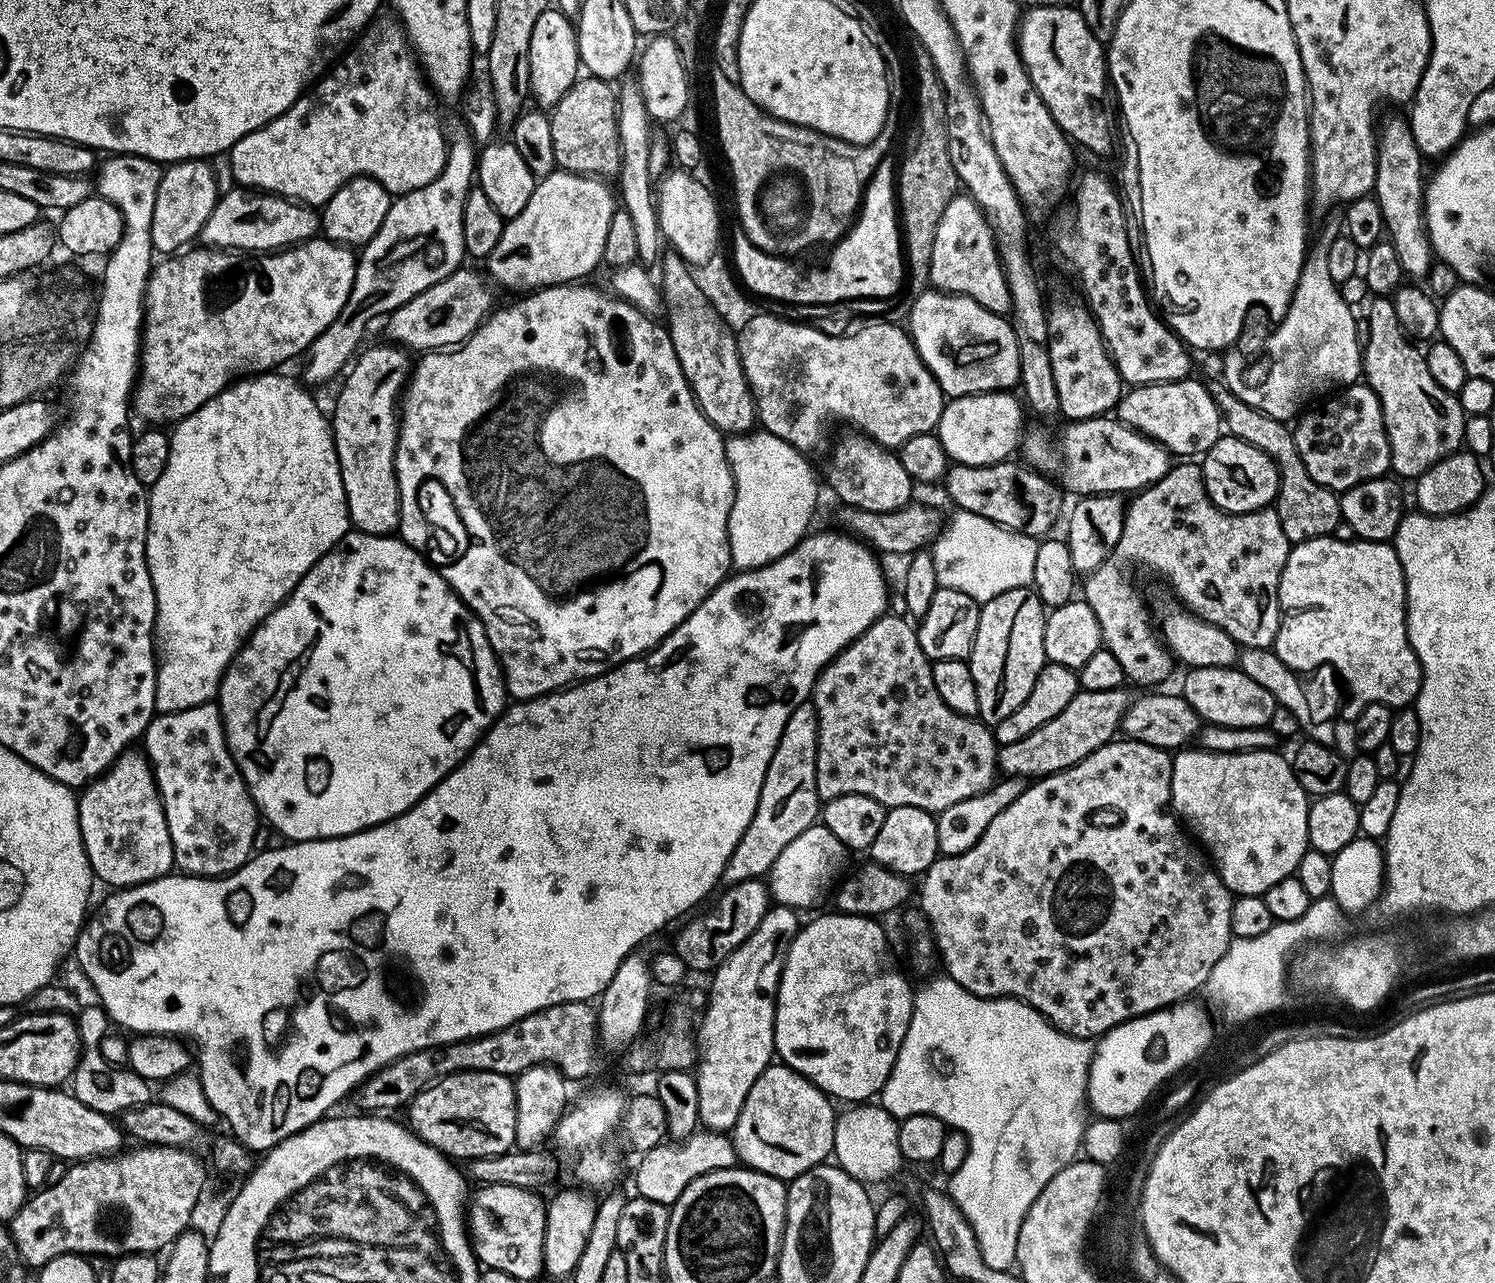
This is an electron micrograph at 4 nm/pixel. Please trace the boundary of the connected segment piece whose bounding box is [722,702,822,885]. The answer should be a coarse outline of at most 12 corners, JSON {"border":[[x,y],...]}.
{"border":[[798,704],[722,877],[767,877],[817,823],[816,705]]}

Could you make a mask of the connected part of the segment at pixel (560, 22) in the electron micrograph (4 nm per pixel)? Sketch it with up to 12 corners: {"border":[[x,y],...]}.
{"border":[[549,6],[530,33],[530,93],[555,108],[581,75],[576,25]]}

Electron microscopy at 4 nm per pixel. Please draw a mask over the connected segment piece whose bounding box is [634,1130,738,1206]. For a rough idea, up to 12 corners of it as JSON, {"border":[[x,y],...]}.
{"border":[[697,1130],[639,1157],[635,1195],[671,1205],[737,1167],[731,1135]]}

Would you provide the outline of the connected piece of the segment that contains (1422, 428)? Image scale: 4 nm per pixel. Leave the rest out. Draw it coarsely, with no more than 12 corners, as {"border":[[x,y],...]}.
{"border":[[1393,301],[1367,308],[1362,376],[1391,471],[1463,445],[1459,399],[1430,378]]}

